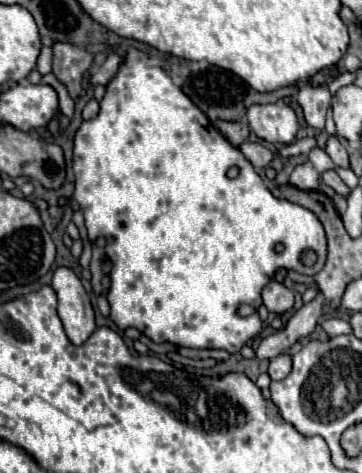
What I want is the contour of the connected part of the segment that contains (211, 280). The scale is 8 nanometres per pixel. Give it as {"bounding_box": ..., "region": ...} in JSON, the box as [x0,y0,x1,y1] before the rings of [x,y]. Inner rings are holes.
{"bounding_box":[74,47,326,353],"region":[[[130,47],[130,51],[126,53],[118,73],[114,75],[114,79],[106,85],[106,95],[100,101],[100,113],[90,119],[84,121],[80,125],[80,129],[76,131],[74,137],[74,175],[76,175],[76,191],[74,191],[74,199],[80,203],[80,209],[84,213],[84,221],[86,221],[86,229],[88,229],[88,239],[96,241],[98,237],[108,237],[112,239],[112,243],[98,247],[94,243],[92,247],[92,263],[90,263],[90,271],[92,271],[92,287],[94,293],[100,293],[100,279],[102,279],[102,269],[100,269],[100,259],[102,255],[108,255],[112,259],[112,287],[108,293],[108,303],[110,303],[110,319],[118,325],[118,329],[128,329],[128,327],[136,327],[138,331],[142,331],[146,337],[150,337],[154,343],[172,343],[178,347],[192,347],[192,349],[226,349],[228,353],[238,353],[246,341],[250,341],[254,335],[260,333],[262,329],[262,321],[258,317],[258,313],[252,313],[250,317],[240,317],[238,315],[238,307],[240,305],[252,305],[254,309],[258,309],[262,305],[260,293],[264,289],[264,285],[268,285],[268,281],[274,277],[276,269],[286,267],[287,270],[298,271],[302,275],[316,275],[324,263],[326,263],[326,233],[324,227],[320,223],[320,219],[316,219],[316,215],[296,203],[290,203],[286,199],[274,199],[274,195],[268,191],[268,187],[264,185],[262,177],[254,171],[252,163],[242,155],[242,151],[238,147],[234,147],[232,143],[228,143],[210,123],[210,119],[200,111],[200,107],[196,107],[190,97],[186,93],[182,93],[180,87],[176,87],[170,79],[170,75],[162,69],[162,67],[150,67],[148,65],[148,55]],[[228,167],[240,167],[240,175],[236,179],[228,179],[226,171]],[[282,243],[284,251],[276,253],[274,245]],[[304,249],[314,249],[318,253],[318,261],[314,267],[306,267],[300,261],[300,253]]]}

